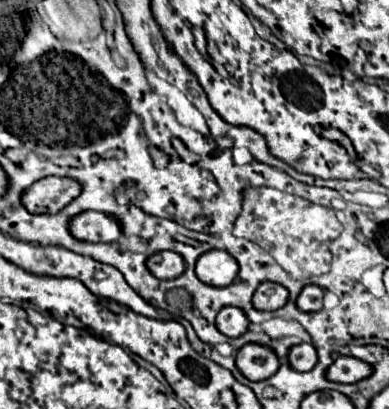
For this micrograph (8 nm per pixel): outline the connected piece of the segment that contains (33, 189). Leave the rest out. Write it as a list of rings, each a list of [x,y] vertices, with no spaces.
[[[48,176],[34,182],[24,194],[22,202],[32,214],[56,214],[68,206],[76,196],[80,196],[82,184],[76,178]]]

